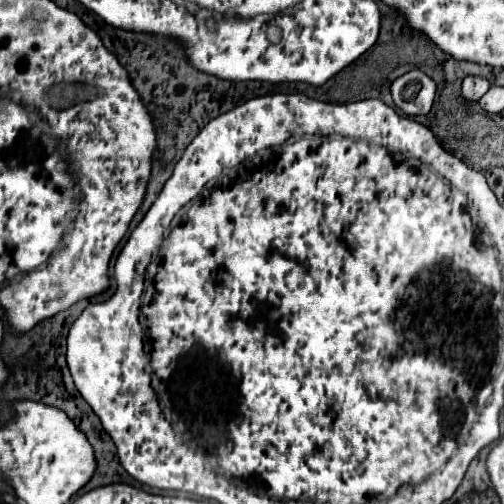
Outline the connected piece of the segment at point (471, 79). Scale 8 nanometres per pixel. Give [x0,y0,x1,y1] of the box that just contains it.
[462,75,490,101]

